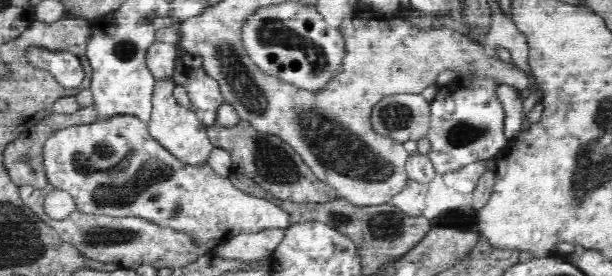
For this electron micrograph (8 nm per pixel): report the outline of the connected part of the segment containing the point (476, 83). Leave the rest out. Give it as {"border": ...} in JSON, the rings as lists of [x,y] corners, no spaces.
{"border":[[[459,75],[451,83],[440,87],[435,99],[431,102],[431,125],[427,139],[431,142],[431,149],[427,152],[438,174],[460,170],[470,163],[497,158],[500,150],[509,142],[505,134],[505,109],[498,97],[501,84],[494,75]]]}

